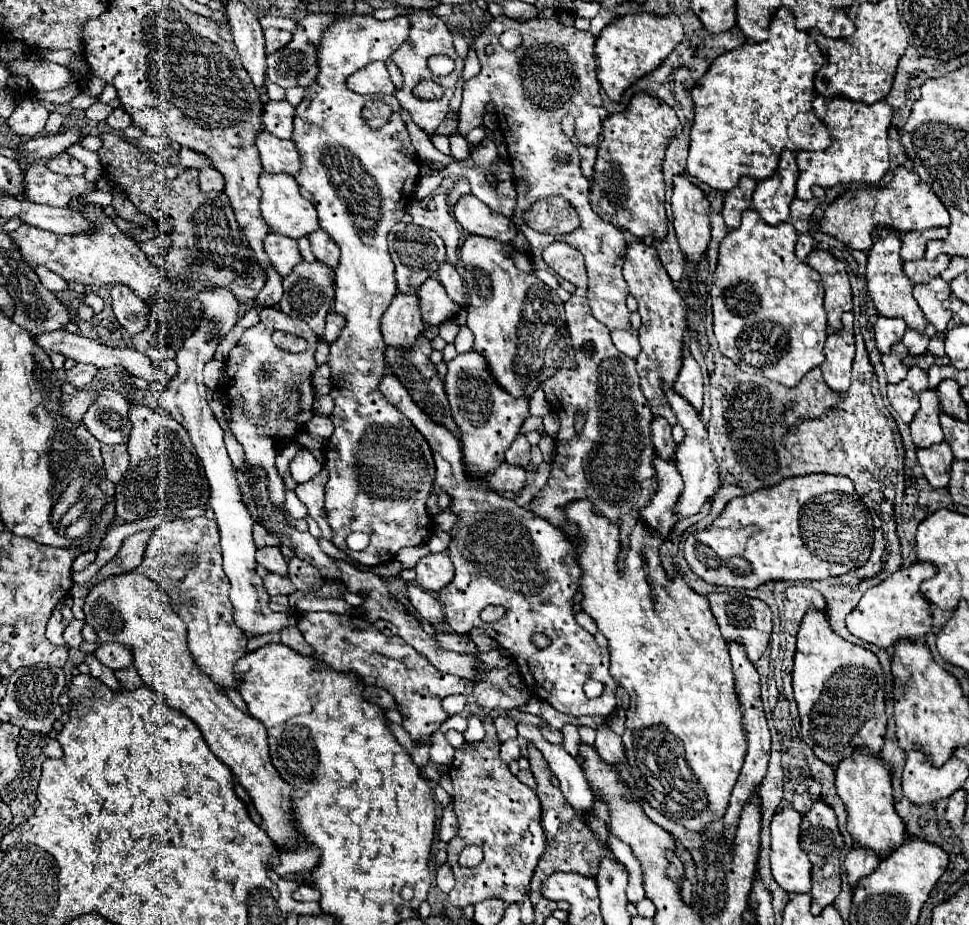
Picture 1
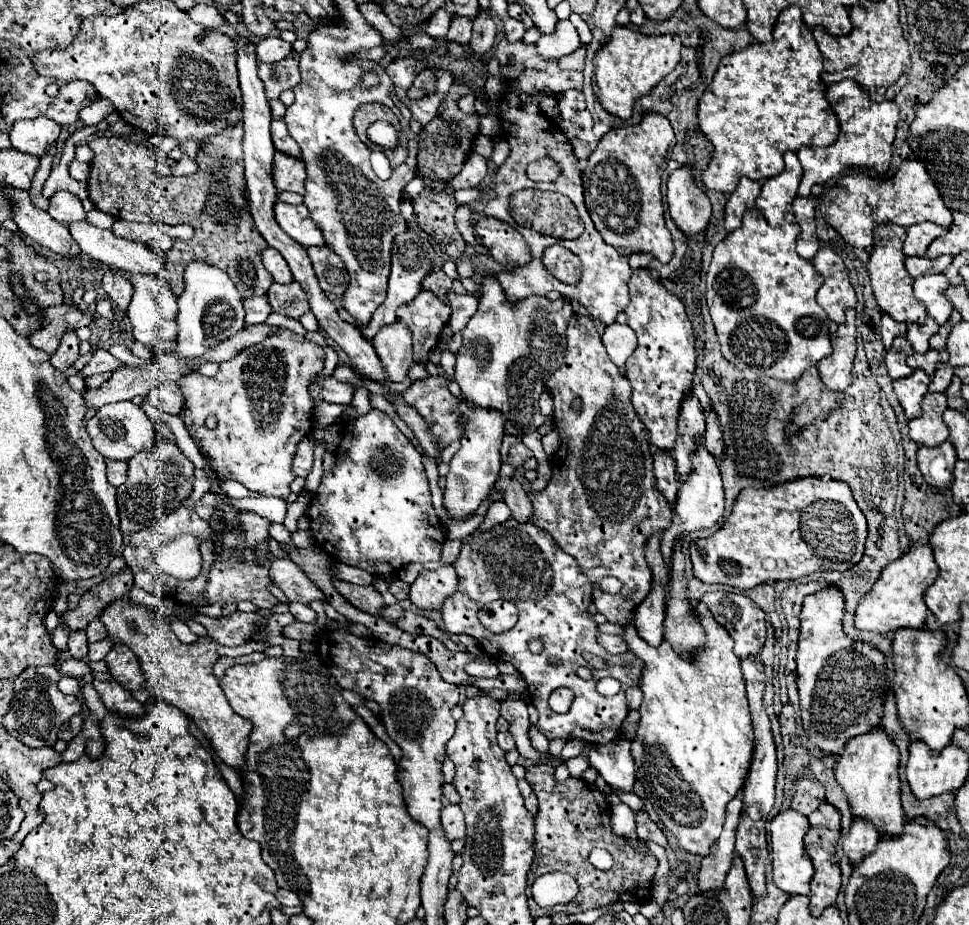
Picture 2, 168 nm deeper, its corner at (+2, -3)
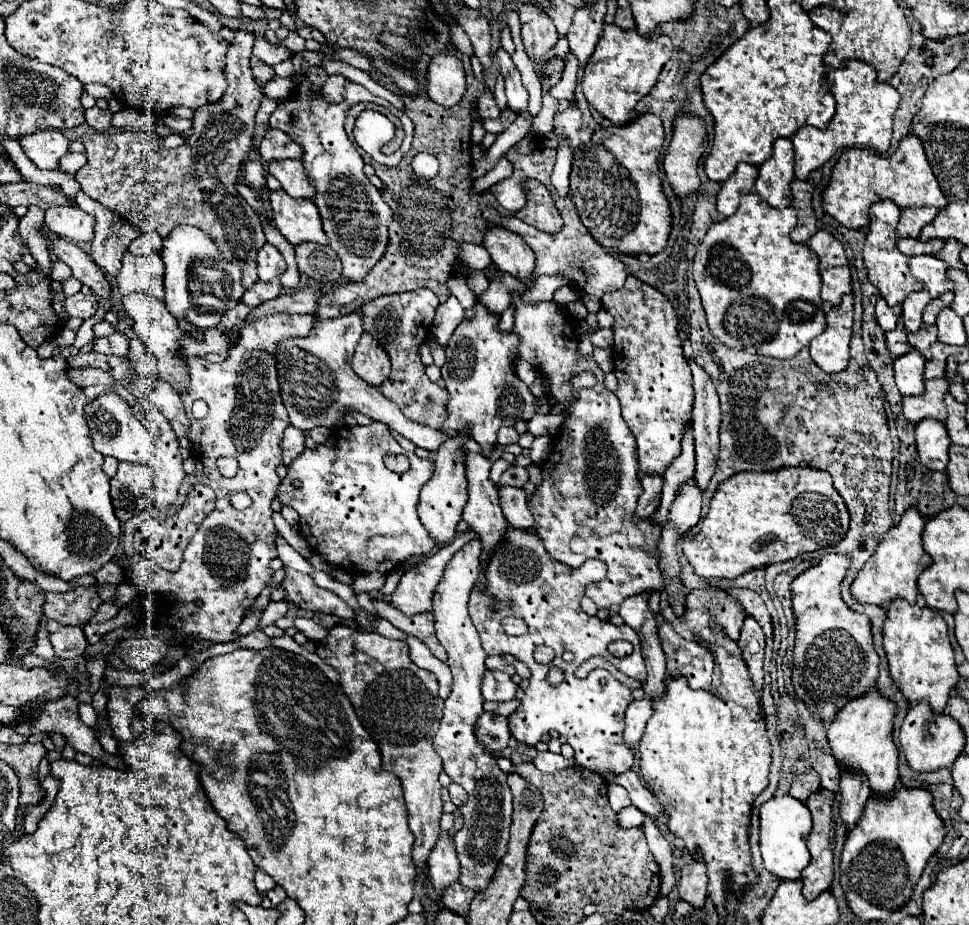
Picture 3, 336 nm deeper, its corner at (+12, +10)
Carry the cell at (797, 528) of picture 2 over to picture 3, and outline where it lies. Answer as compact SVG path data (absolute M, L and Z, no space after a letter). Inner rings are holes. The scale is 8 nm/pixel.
M783 467L765 473L743 471L717 487L709 511L701 519L701 531L683 541L683 553L699 577L735 579L745 571L835 545L847 529L847 507L827 471L811 467Z

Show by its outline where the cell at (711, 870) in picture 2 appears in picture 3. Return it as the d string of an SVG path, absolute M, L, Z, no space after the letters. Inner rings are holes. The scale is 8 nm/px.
M691 861L681 871L679 881L679 895L693 907L703 907L707 899L707 867L703 861Z

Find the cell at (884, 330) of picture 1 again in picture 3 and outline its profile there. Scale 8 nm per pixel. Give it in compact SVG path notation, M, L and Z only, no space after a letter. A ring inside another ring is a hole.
M879 297L879 299L877 299L877 313L875 313L875 317L877 317L877 323L881 325L883 331L891 331L891 329L895 329L897 319L901 317L901 305L889 307L889 305L885 303L885 299Z

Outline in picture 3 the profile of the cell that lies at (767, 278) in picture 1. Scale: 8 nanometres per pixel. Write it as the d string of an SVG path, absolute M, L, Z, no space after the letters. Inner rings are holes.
M747 193L741 197L737 211L731 217L713 223L701 241L693 261L693 279L701 293L711 333L731 349L745 349L777 359L791 359L803 347L807 347L813 337L823 333L825 313L823 301L819 297L819 257L807 245L791 241L789 235L795 225L797 215L793 207L775 209L759 195Z

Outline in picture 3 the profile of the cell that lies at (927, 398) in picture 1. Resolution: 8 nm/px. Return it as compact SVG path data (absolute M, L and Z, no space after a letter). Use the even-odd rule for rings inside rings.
M931 379L925 381L925 393L917 397L903 397L903 415L911 423L919 423L925 417L933 417L937 421L945 421L947 409L943 403L945 393L949 391L947 379Z

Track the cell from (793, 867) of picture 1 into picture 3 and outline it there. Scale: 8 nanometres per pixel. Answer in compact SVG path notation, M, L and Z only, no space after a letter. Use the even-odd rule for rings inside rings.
M773 797L761 805L761 853L765 867L779 879L799 879L801 871L809 865L807 835L811 831L811 813L805 803L793 797Z

